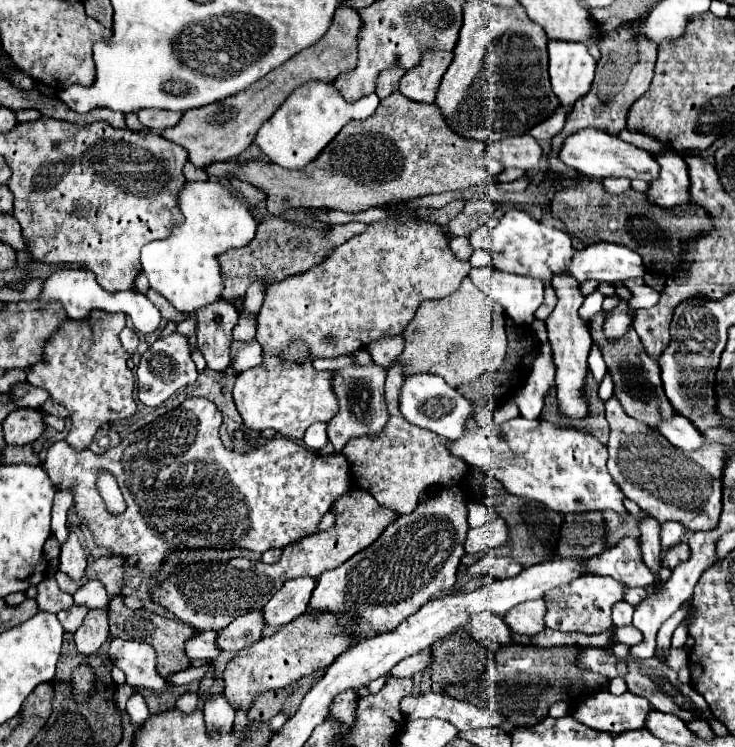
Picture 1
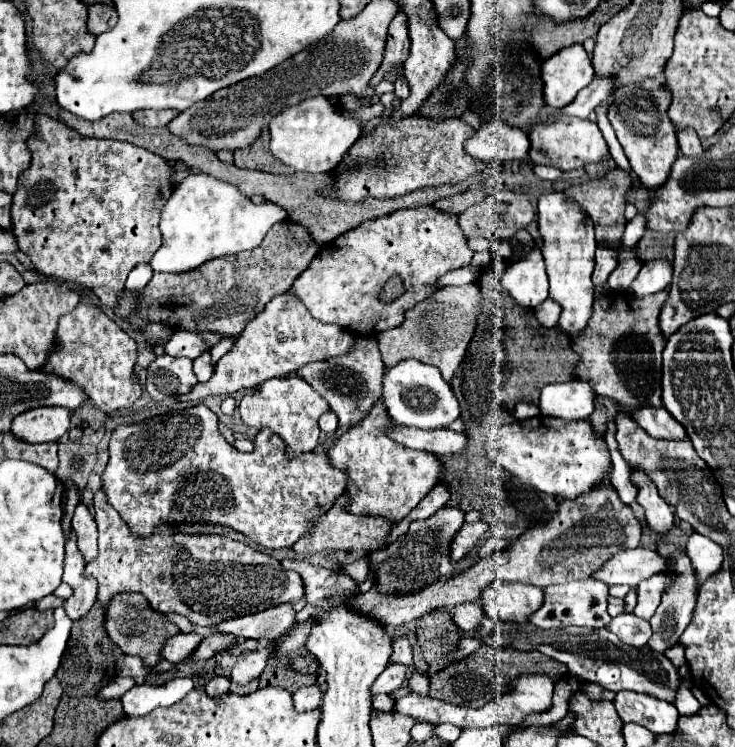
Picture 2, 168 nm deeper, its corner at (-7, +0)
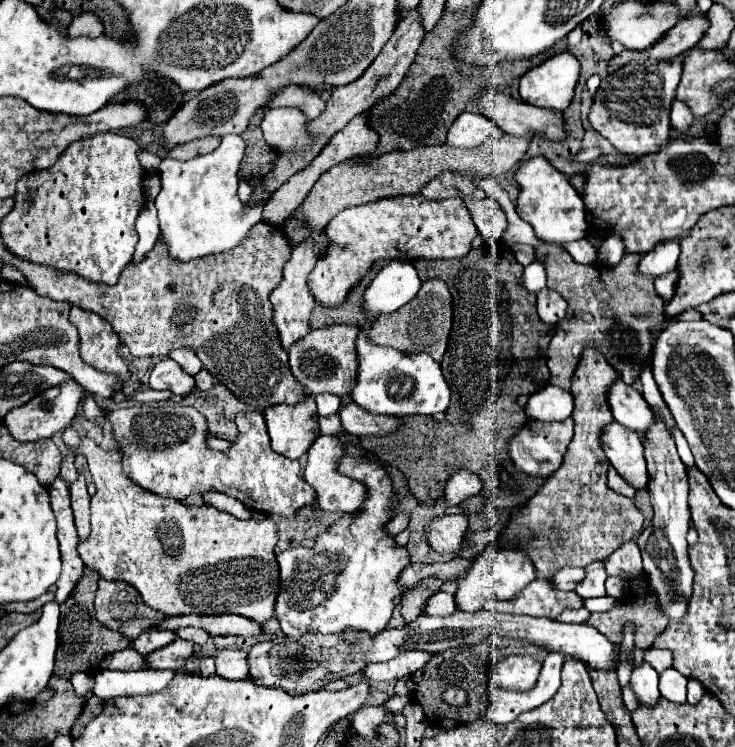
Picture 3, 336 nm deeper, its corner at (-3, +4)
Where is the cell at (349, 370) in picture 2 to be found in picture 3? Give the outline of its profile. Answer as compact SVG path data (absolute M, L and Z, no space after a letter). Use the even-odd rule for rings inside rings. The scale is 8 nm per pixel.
M333 325L311 331L309 337L303 337L289 349L293 377L309 393L333 393L347 401L353 391L353 381L357 381L357 333L359 327L351 325Z

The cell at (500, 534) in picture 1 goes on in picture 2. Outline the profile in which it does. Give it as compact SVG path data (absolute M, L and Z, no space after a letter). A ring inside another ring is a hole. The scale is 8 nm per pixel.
M477 521L477 523L463 523L463 527L457 531L457 535L453 537L453 543L449 545L449 555L453 561L463 559L483 537L485 537L487 525L485 521Z

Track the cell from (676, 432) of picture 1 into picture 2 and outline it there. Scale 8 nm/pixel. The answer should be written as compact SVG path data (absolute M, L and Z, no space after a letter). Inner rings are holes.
M637 407L631 411L633 421L655 439L687 439L679 421L675 421L663 407Z

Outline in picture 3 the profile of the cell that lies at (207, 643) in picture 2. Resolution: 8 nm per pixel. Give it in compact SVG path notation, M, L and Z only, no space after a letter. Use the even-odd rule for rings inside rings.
M175 639L171 645L157 649L155 653L149 653L147 659L147 667L149 669L181 669L185 665L187 659L191 659L197 651L197 645L193 641L185 641L185 639Z

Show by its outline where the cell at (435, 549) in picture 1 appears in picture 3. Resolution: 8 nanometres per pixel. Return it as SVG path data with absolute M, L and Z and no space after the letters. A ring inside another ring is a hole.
M459 471L447 481L447 487L445 487L447 507L457 507L463 503L463 499L477 495L479 491L481 491L481 479L471 471Z

